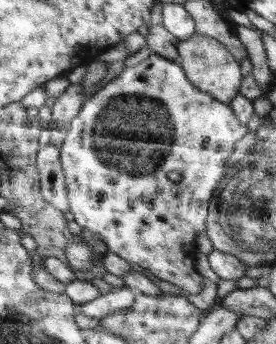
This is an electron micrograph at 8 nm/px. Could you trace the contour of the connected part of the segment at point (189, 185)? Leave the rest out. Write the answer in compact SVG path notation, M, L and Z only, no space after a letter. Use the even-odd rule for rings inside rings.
M151 52L150 56L143 62L126 67L119 76L113 78L104 87L99 89L91 97L84 100L79 113L70 121L67 127L66 138L60 147L60 162L63 168L66 188L68 191L67 199L69 211L73 213L75 223L78 223L83 229L92 231L95 235L101 237L101 241L113 253L119 255L138 269L149 269L151 273L168 281L187 293L196 294L202 289L202 275L196 270L195 255L197 247L195 239L206 230L206 217L208 216L209 199L213 197L213 191L217 187L223 175L228 171L225 161L231 157L235 150L237 142L248 132L246 124L242 124L233 113L229 104L217 101L212 95L205 93L195 87L178 61L161 57L159 53ZM179 171L181 181L173 183L169 181L169 173Z

